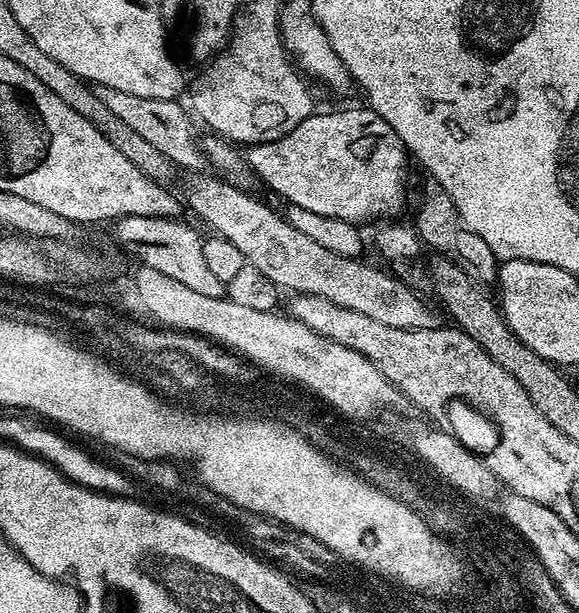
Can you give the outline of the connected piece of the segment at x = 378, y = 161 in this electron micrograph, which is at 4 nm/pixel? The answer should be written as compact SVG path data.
M335 109L332 113L316 111L299 123L289 135L276 141L252 145L246 150L245 165L272 189L284 197L287 205L303 207L317 215L354 223L378 222L382 213L399 215L407 201L407 148L401 143L397 131L381 119L374 109Z

